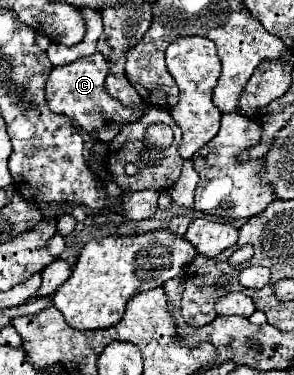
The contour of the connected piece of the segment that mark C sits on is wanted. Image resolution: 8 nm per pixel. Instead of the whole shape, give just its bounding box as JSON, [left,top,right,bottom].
[45,52,141,142]

